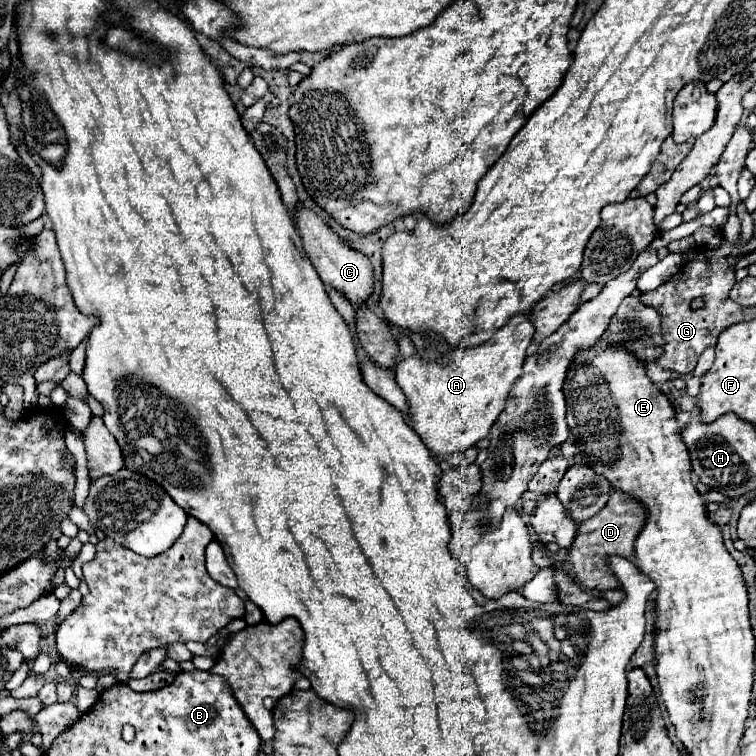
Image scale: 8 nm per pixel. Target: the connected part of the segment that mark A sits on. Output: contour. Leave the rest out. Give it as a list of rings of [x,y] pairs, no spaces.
[[[518,313],[518,315],[510,317],[510,321],[504,327],[500,327],[490,341],[486,341],[482,345],[466,347],[466,349],[456,347],[454,351],[444,353],[438,361],[424,359],[424,355],[416,349],[414,355],[410,355],[398,363],[396,383],[402,387],[402,391],[408,399],[408,405],[410,405],[408,415],[414,421],[412,427],[422,437],[422,441],[426,443],[426,447],[430,451],[434,451],[436,455],[458,453],[458,451],[472,447],[476,441],[480,441],[488,435],[492,423],[504,409],[504,403],[506,403],[512,383],[522,375],[522,363],[526,359],[526,349],[532,341],[532,335],[534,335],[532,319],[528,317],[528,313]]]

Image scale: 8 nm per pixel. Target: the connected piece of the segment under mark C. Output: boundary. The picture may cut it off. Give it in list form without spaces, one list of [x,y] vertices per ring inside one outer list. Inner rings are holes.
[[[298,203],[294,209],[294,221],[296,221],[298,233],[304,243],[304,251],[308,255],[310,263],[314,265],[314,269],[318,271],[320,279],[324,281],[324,285],[334,287],[356,309],[360,305],[366,305],[374,291],[374,267],[372,267],[370,259],[364,253],[360,253],[358,249],[350,247],[350,243],[344,237],[340,237],[338,233],[334,233],[318,213],[304,207],[302,203]]]

